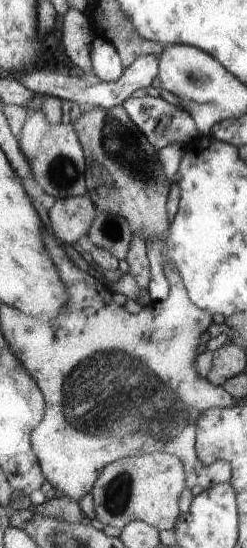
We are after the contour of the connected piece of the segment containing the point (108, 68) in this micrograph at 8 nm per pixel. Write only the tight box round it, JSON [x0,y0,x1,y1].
[92,37,126,82]

